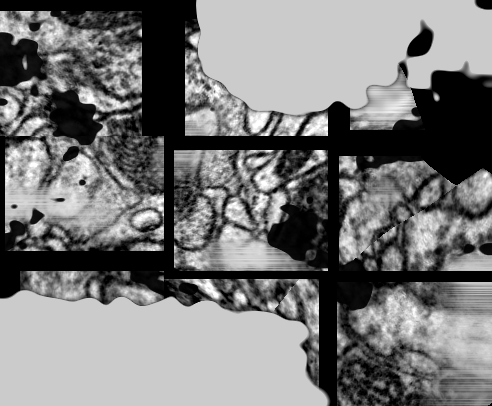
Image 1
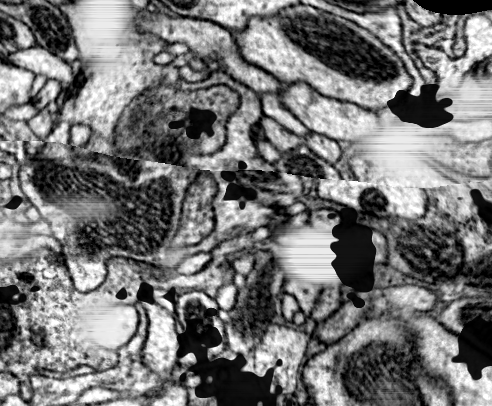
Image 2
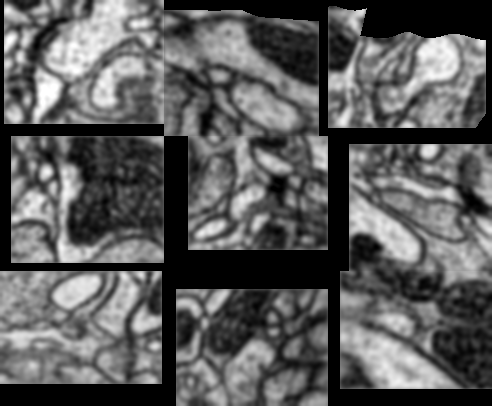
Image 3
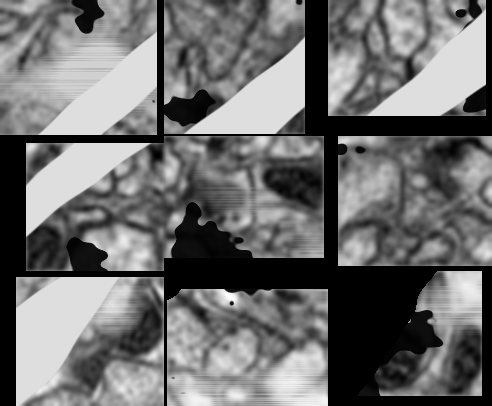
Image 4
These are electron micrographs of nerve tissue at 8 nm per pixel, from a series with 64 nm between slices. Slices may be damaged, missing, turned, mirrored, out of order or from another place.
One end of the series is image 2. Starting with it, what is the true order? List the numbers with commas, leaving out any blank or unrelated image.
2, 3, 1, 4

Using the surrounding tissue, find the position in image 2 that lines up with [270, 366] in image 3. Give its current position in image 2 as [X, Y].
[303, 355]

